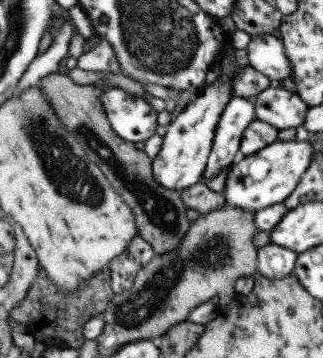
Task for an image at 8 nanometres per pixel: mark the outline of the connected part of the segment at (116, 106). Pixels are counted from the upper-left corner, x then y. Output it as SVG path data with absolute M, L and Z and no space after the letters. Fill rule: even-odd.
M118 86L99 90L105 115L119 137L137 143L155 135L157 112L146 98L129 94Z

